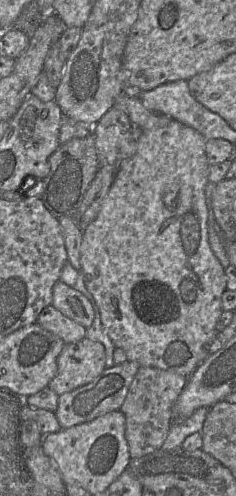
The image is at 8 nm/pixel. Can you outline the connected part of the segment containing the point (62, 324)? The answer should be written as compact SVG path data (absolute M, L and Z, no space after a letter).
M52 304L41 311L36 323L58 336L65 344L80 341L87 333L87 328L63 315Z

